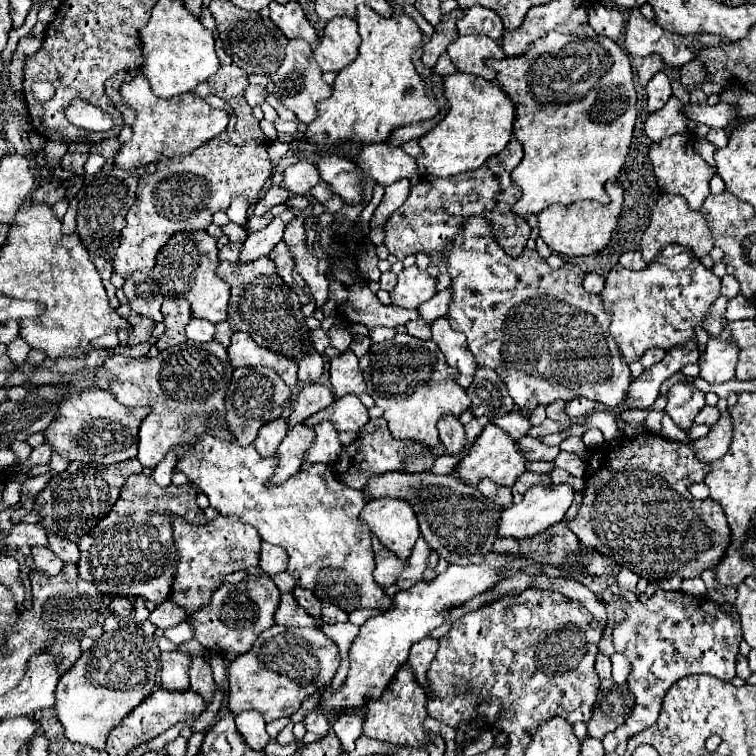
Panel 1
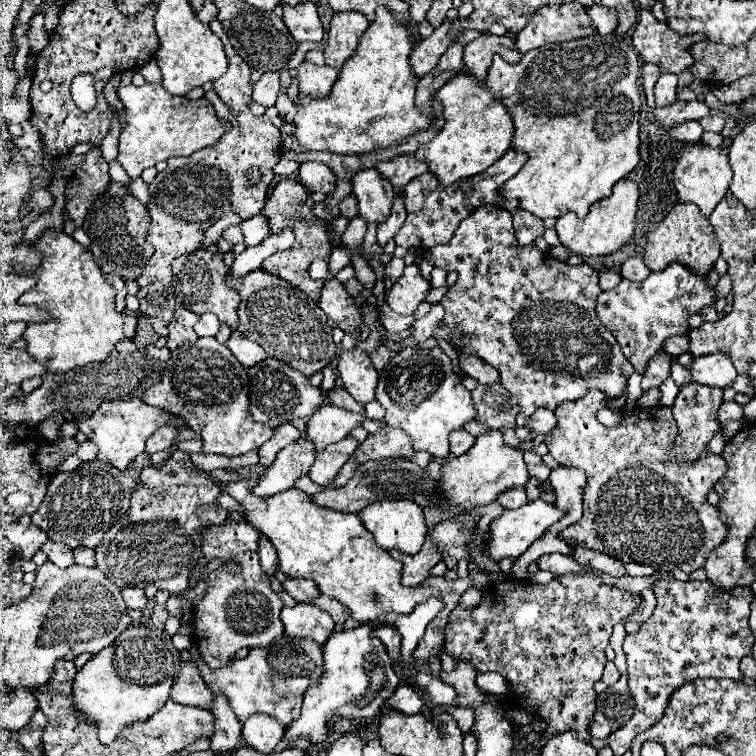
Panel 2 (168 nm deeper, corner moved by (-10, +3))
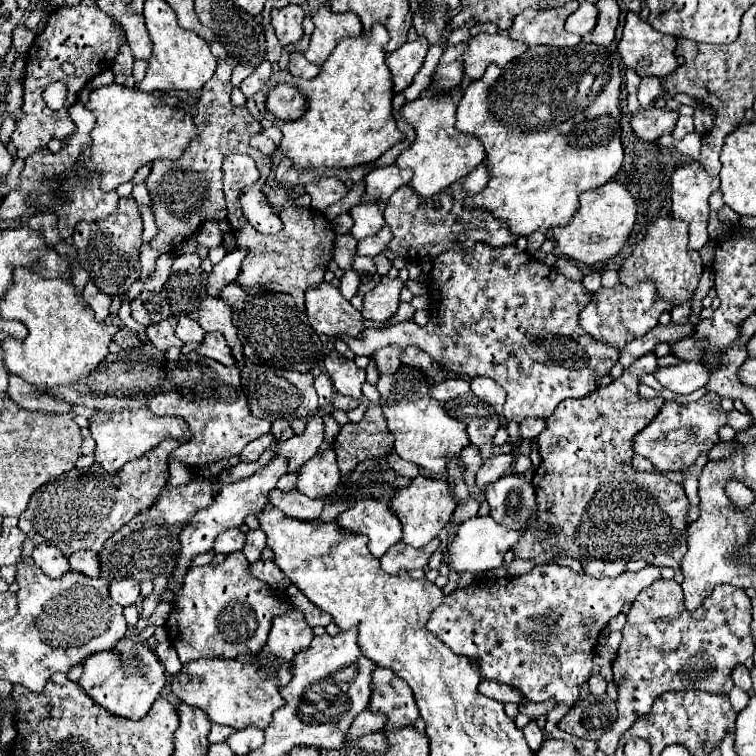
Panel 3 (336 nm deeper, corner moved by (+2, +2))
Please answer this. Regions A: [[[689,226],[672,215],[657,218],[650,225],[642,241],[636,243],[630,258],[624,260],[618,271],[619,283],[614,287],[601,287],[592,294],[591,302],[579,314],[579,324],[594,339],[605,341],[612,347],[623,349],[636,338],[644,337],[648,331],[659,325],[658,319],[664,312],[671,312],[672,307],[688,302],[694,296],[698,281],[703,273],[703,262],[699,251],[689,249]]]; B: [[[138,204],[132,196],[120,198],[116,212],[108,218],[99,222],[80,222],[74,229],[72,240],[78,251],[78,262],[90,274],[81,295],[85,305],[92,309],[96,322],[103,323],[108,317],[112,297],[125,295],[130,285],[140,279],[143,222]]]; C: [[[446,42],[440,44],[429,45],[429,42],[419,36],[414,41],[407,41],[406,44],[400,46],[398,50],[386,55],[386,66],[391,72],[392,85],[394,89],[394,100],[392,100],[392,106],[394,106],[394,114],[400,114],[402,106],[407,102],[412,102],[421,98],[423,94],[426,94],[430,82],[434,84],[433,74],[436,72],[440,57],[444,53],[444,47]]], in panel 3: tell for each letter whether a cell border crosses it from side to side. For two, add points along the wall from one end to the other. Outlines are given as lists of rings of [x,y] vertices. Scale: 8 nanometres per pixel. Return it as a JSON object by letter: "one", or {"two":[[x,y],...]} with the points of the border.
{"A":{"two":[[619,283],[632,285],[639,281],[650,280],[655,286],[655,290],[671,307]]},"B":{"two":[[91,278],[91,281],[102,292],[107,293],[111,297]]},"C":{"two":[[429,45],[423,63],[411,82],[401,91],[395,93]]}}

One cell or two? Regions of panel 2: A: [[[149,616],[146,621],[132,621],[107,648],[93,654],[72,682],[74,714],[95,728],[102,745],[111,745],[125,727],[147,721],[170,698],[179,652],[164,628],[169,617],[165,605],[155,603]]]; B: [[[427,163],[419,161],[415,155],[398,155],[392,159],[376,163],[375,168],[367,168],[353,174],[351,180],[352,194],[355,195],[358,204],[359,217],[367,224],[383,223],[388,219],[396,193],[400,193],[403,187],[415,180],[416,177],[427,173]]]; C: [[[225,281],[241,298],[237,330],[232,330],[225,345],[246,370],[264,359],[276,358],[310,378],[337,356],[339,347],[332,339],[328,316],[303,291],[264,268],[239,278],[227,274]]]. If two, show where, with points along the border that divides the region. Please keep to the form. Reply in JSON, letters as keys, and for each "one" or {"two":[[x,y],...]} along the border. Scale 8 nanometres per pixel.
{"A":"one","B":{"two":[[375,167],[386,179],[396,192]]},"C":{"two":[[237,330],[248,338],[255,340],[269,357]]}}

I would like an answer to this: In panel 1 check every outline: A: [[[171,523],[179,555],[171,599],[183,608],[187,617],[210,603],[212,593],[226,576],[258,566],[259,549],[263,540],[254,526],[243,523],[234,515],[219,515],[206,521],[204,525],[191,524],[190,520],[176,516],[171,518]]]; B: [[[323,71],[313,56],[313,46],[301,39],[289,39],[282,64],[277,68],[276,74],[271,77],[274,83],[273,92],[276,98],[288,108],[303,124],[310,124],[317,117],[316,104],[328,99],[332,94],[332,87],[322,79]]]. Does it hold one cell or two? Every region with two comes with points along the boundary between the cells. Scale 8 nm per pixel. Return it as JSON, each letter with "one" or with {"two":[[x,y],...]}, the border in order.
{"A":"one","B":"one"}

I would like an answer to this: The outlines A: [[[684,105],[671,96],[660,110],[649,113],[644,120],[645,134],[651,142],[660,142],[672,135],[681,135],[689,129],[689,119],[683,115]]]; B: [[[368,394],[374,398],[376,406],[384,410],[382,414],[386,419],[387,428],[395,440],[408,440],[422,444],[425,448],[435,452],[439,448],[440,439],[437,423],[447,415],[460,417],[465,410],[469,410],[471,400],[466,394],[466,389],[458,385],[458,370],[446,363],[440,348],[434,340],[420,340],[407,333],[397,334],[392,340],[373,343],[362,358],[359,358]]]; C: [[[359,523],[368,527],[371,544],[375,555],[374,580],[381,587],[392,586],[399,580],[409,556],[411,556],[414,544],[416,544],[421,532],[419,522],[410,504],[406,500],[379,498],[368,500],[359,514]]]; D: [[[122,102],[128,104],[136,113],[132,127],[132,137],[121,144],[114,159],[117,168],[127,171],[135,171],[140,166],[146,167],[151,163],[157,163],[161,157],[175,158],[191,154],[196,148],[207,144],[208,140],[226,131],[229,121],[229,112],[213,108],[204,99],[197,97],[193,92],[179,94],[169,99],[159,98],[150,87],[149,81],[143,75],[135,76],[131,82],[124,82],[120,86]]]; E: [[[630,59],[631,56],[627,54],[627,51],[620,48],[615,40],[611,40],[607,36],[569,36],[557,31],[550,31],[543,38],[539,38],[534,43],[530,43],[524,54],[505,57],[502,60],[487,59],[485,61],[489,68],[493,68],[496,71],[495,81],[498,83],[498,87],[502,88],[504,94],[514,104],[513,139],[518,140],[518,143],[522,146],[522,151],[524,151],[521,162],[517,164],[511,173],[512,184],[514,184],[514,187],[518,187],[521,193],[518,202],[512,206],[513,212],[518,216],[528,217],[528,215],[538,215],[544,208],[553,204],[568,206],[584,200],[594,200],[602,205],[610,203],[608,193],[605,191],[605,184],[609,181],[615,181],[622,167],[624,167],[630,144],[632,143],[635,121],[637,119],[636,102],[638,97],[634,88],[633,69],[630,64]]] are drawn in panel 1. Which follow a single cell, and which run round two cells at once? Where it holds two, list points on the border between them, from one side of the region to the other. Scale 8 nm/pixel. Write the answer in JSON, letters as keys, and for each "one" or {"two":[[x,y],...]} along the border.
{"A":"one","B":"one","C":{"two":[[372,536],[399,557],[407,560]]},"D":"one","E":"one"}

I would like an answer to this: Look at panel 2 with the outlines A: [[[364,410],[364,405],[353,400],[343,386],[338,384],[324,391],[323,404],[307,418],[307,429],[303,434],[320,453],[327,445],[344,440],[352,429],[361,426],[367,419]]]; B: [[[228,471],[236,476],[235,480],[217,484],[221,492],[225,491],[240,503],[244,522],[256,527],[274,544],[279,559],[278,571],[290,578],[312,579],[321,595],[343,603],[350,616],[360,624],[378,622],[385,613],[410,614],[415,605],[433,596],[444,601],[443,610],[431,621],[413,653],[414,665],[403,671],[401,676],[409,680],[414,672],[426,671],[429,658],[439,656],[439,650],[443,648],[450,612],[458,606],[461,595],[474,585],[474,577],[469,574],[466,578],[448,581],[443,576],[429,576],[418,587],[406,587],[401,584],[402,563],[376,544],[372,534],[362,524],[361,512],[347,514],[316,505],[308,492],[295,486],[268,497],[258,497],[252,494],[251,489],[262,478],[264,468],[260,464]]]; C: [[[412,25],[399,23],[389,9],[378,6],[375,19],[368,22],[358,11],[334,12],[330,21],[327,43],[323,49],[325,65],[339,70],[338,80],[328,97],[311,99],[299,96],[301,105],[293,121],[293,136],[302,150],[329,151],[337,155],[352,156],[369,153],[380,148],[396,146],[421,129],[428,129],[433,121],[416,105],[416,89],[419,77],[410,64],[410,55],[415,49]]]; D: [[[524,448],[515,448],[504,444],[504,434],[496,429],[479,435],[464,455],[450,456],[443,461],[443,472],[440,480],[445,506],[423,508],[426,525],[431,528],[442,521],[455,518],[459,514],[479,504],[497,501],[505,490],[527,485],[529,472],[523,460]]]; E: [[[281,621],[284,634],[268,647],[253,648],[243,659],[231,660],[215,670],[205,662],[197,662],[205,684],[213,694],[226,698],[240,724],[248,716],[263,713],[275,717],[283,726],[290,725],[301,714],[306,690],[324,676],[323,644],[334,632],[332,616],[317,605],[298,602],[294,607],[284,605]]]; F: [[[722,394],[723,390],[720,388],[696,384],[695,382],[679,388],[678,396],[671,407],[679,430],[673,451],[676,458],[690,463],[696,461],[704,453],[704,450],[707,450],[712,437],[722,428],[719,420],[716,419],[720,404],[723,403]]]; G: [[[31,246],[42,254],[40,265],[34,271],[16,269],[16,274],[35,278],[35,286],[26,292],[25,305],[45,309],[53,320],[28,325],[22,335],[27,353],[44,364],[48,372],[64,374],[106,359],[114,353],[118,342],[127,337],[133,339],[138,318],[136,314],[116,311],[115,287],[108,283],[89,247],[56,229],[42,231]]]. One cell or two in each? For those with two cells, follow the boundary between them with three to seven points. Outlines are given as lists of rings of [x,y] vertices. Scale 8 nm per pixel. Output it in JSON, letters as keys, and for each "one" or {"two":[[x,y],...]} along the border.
{"A":{"two":[[324,399],[349,411],[364,412]]},"B":"one","C":{"two":[[370,22],[359,37],[359,43],[355,51],[341,66],[340,70]]},"D":"one","E":{"two":[[284,634],[294,637],[311,637],[322,644]]},"F":"one","G":"one"}

